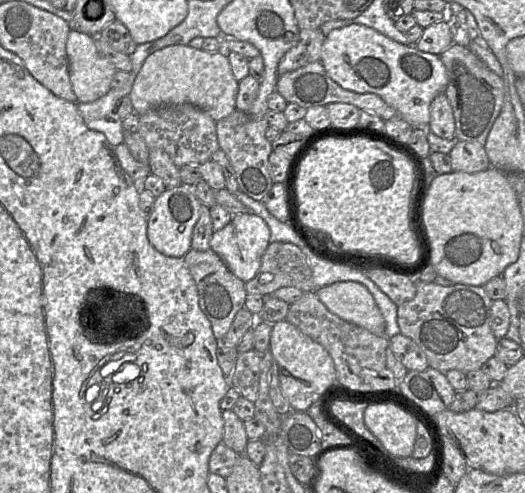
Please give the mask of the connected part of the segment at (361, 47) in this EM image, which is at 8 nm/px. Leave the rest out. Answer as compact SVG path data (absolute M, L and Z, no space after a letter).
M361 24L330 31L322 45L320 62L342 88L378 95L413 128L429 128L430 105L437 95L445 93L448 84L446 68L438 55L398 43Z

